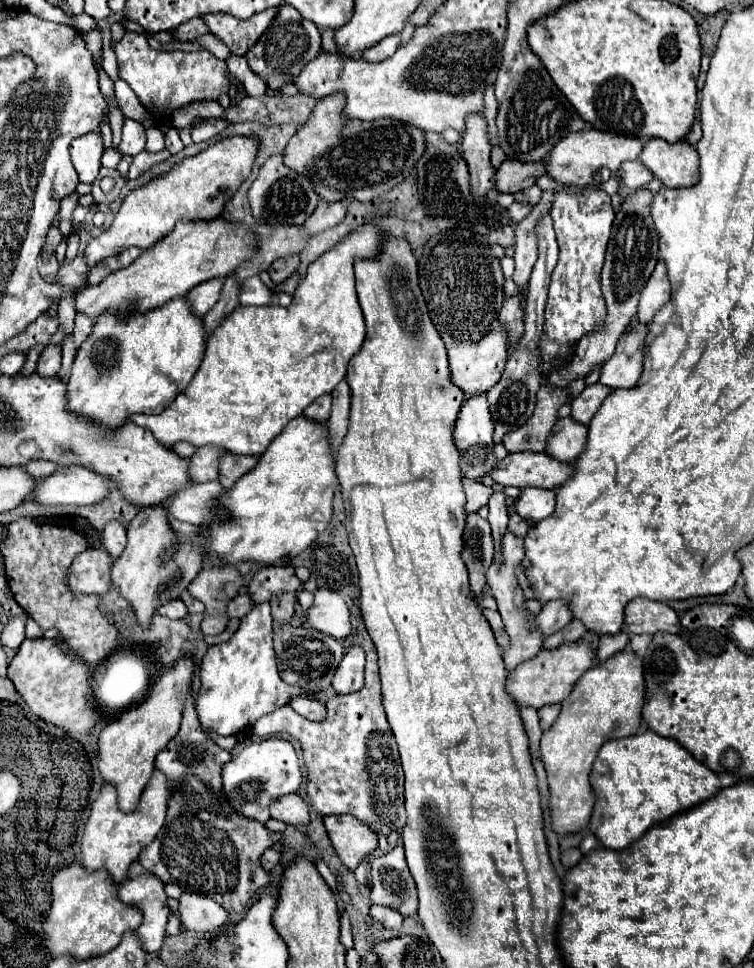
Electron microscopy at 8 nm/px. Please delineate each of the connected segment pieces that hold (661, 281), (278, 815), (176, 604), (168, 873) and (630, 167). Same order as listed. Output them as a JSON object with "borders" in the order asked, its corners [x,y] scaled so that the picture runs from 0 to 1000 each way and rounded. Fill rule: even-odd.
{"borders":[[[[873,269],[857,298],[851,300],[851,306],[849,306],[849,314],[846,314],[846,331],[851,335],[862,335],[867,324],[889,310],[889,289],[886,289],[886,281],[883,281],[883,275],[881,271]]],[[[395,820],[371,822],[369,826],[363,826],[363,831],[358,831],[358,839],[366,847],[374,847],[379,851],[390,853],[411,851],[411,831]]],[[[239,618],[215,624],[215,626],[210,628],[210,632],[212,632],[215,636],[228,638],[228,640],[233,640],[233,638],[247,638],[247,636],[249,636],[249,630],[247,630],[247,626],[244,626],[244,622],[241,622]]],[[[252,719],[236,760],[207,781],[207,793],[223,802],[228,816],[220,851],[204,870],[186,878],[183,890],[220,913],[247,915],[265,926],[300,926],[300,932],[316,934],[316,944],[321,944],[332,928],[358,913],[358,903],[347,897],[345,886],[371,870],[374,860],[358,860],[350,851],[318,843],[302,831],[294,818],[294,791],[302,785],[308,785],[308,777],[276,764]]],[[[844,165],[825,169],[822,178],[825,178],[828,190],[830,190],[830,194],[833,194],[836,198],[841,198],[841,196],[846,196],[846,194],[854,194],[862,186],[867,186],[867,180],[865,180],[851,167],[844,167]]]]}

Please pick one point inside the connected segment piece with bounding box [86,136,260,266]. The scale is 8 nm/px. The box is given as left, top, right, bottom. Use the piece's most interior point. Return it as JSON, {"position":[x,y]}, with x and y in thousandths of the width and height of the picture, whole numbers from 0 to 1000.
{"position":[261,194]}

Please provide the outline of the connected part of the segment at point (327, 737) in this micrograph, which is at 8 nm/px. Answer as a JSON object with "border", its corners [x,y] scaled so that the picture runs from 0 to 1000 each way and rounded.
{"border":[[[496,671],[485,674],[485,700],[480,713],[440,719],[435,723],[435,740],[427,746],[406,744],[379,729],[358,740],[347,740],[334,750],[334,758],[340,762],[353,762],[379,756],[398,764],[408,798],[408,824],[422,841],[469,841],[485,847],[496,860],[515,862],[536,853],[538,841],[533,826],[533,791],[507,729],[499,682],[501,678]]]}

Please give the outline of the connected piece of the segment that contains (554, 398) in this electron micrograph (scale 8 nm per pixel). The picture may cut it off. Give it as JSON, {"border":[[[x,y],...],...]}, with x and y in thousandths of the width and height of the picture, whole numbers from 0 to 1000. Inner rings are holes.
{"border":[[[721,395],[716,397],[711,411],[708,428],[690,442],[668,450],[666,457],[674,467],[721,467],[732,440],[740,434],[740,424],[756,409],[751,403],[737,403]]]}

